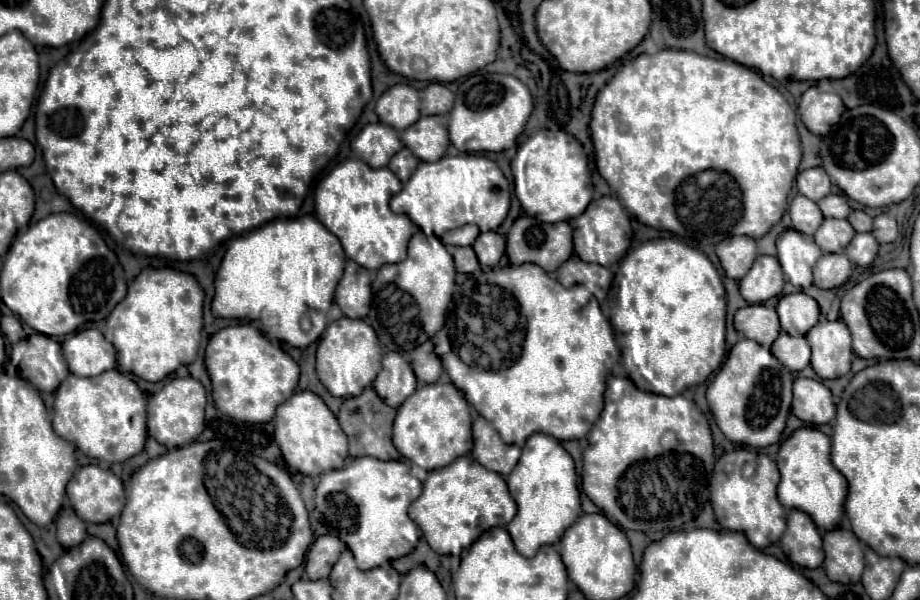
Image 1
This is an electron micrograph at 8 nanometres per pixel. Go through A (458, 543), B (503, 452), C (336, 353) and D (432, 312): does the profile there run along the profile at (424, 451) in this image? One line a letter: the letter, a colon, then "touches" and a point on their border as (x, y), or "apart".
A: touches (447, 464)
B: touches (472, 435)
C: apart
D: apart

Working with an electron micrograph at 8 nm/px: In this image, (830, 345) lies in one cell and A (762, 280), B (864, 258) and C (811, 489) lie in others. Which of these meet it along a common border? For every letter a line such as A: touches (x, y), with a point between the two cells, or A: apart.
A: apart
B: apart
C: apart

